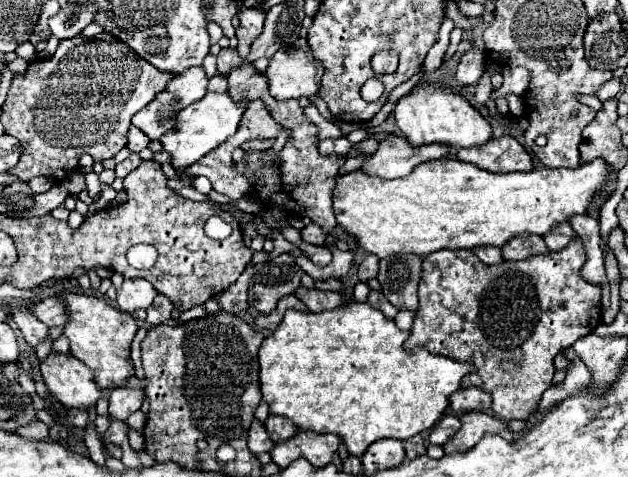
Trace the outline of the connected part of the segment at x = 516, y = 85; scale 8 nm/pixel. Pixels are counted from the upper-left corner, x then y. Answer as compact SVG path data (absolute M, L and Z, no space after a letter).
M506 66L502 70L502 76L504 76L504 84L502 88L496 92L492 92L490 95L492 100L496 100L498 97L508 96L508 94L518 94L522 96L530 84L530 72L522 66L518 68L512 68L512 66Z

